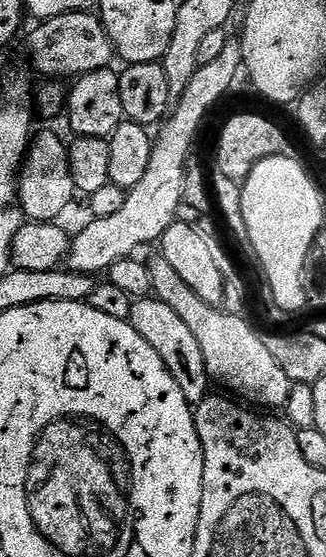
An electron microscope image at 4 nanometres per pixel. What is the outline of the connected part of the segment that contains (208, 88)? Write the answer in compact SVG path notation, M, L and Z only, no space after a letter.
M228 40L225 51L213 59L213 63L200 65L195 70L193 79L189 79L189 87L185 87L183 94L177 98L177 104L170 110L169 116L162 122L161 130L153 141L153 155L149 155L149 168L146 169L141 183L133 187L127 193L125 203L121 211L116 211L114 215L109 215L105 219L100 217L88 220L88 225L79 234L70 238L65 258L66 268L74 273L89 273L92 275L106 274L113 263L138 254L138 249L142 245L151 245L162 238L172 223L180 216L179 209L183 205L183 184L185 183L185 167L187 161L193 156L191 149L195 145L195 136L199 133L199 128L203 125L203 120L207 117L207 112L226 95L231 89L231 84L235 81L235 76L243 69L243 47L238 40Z

